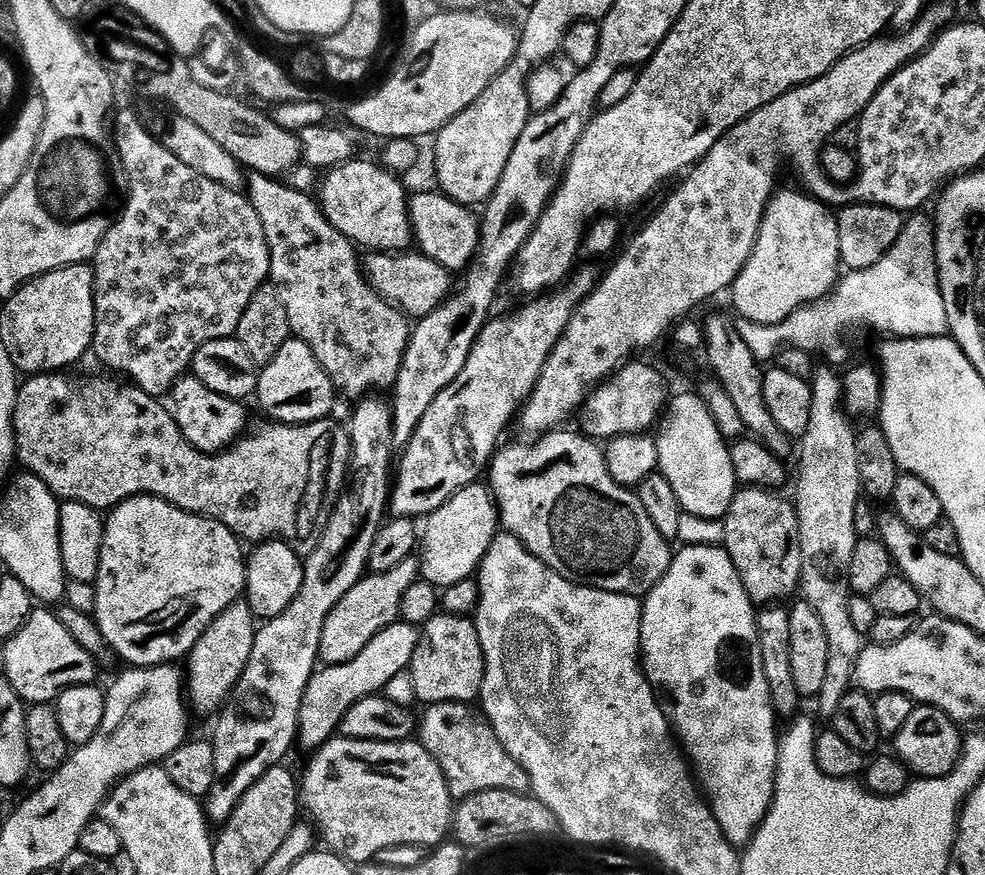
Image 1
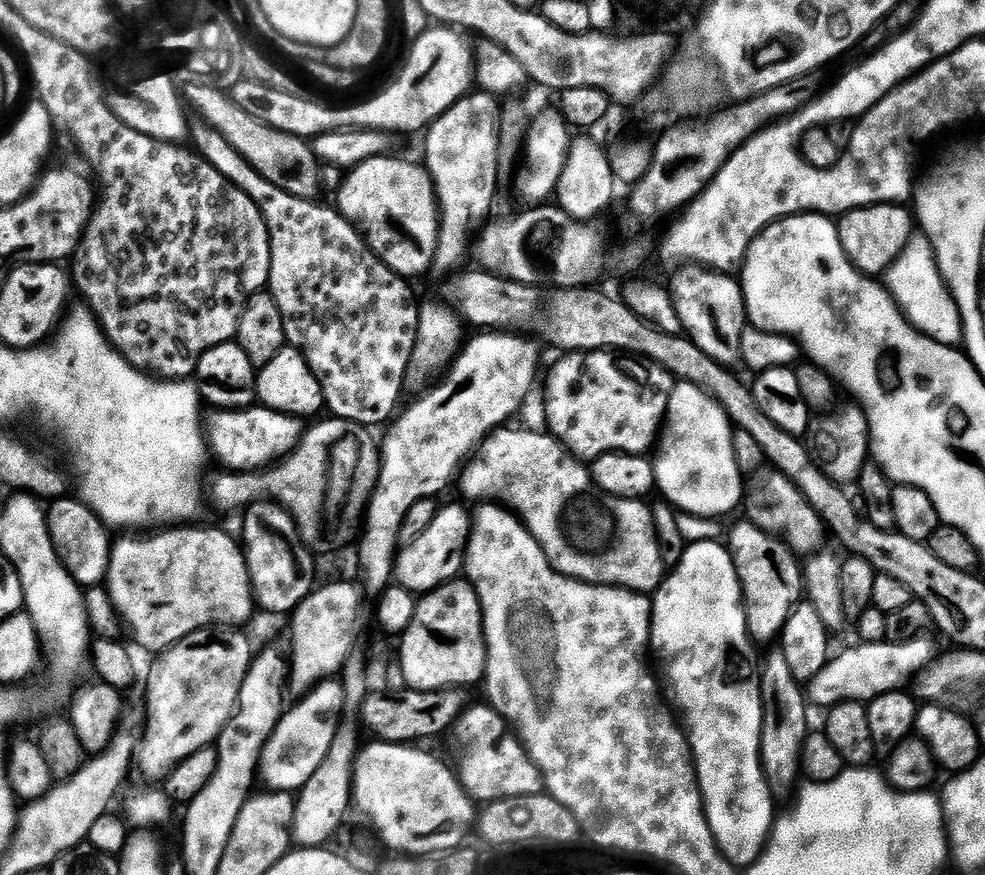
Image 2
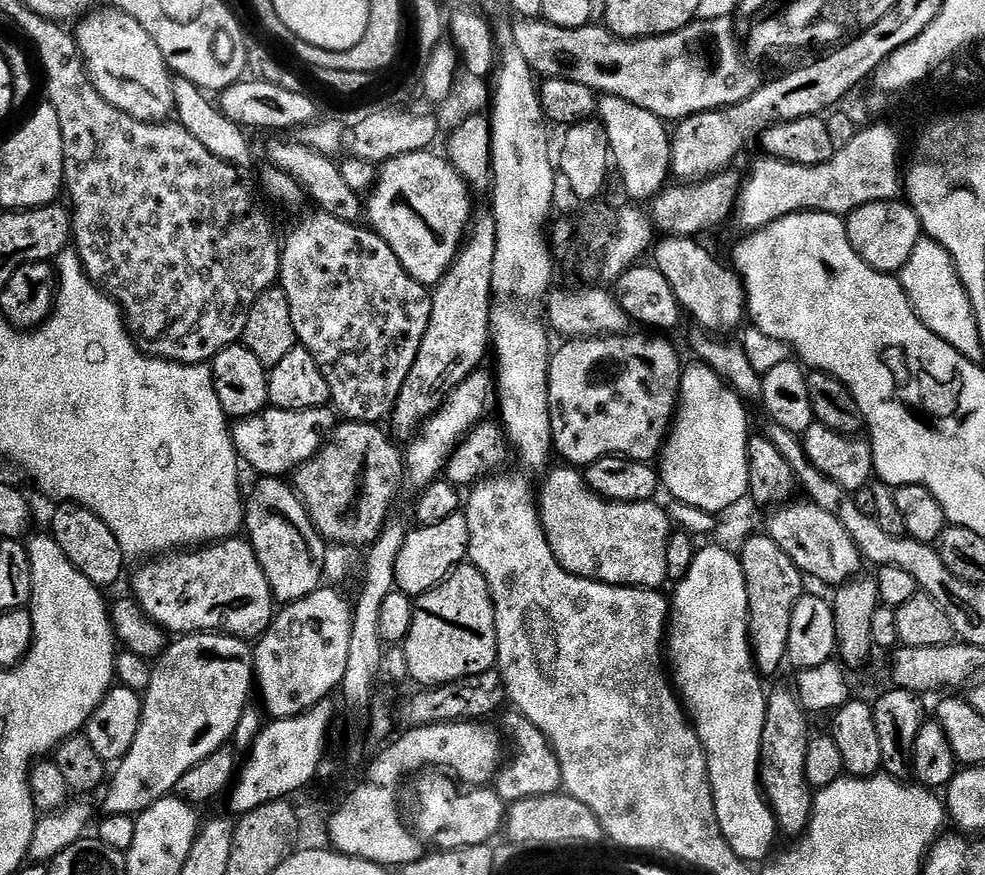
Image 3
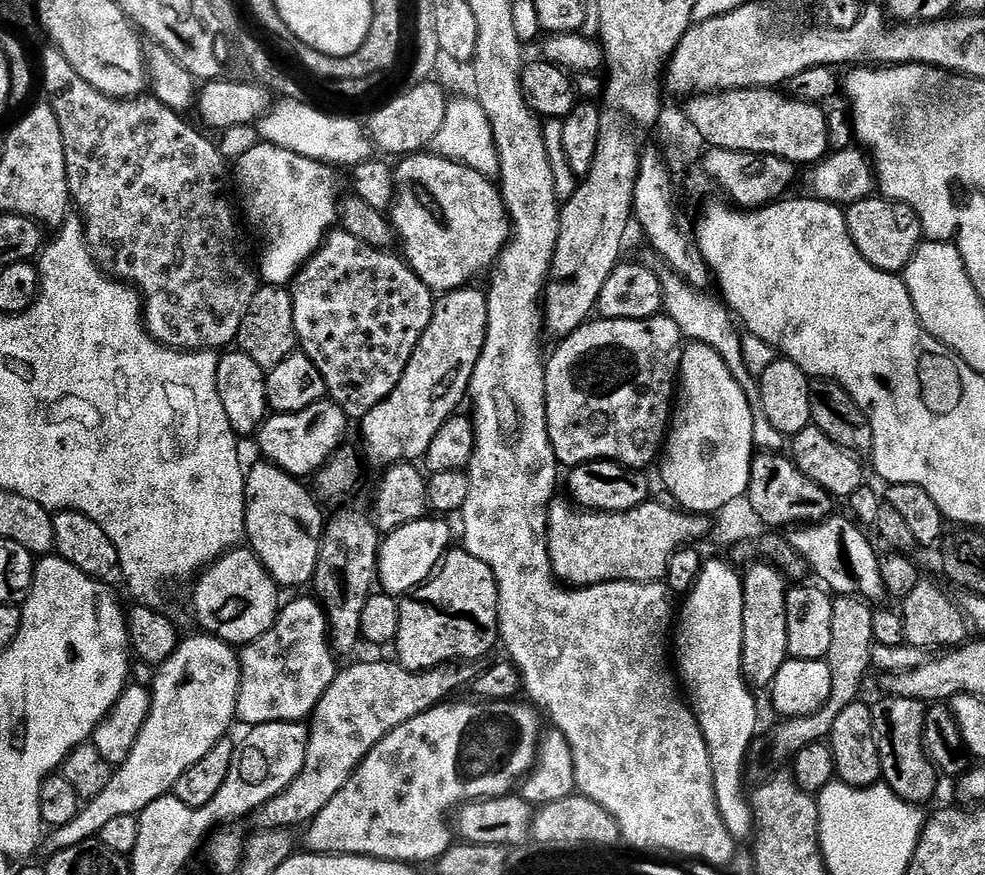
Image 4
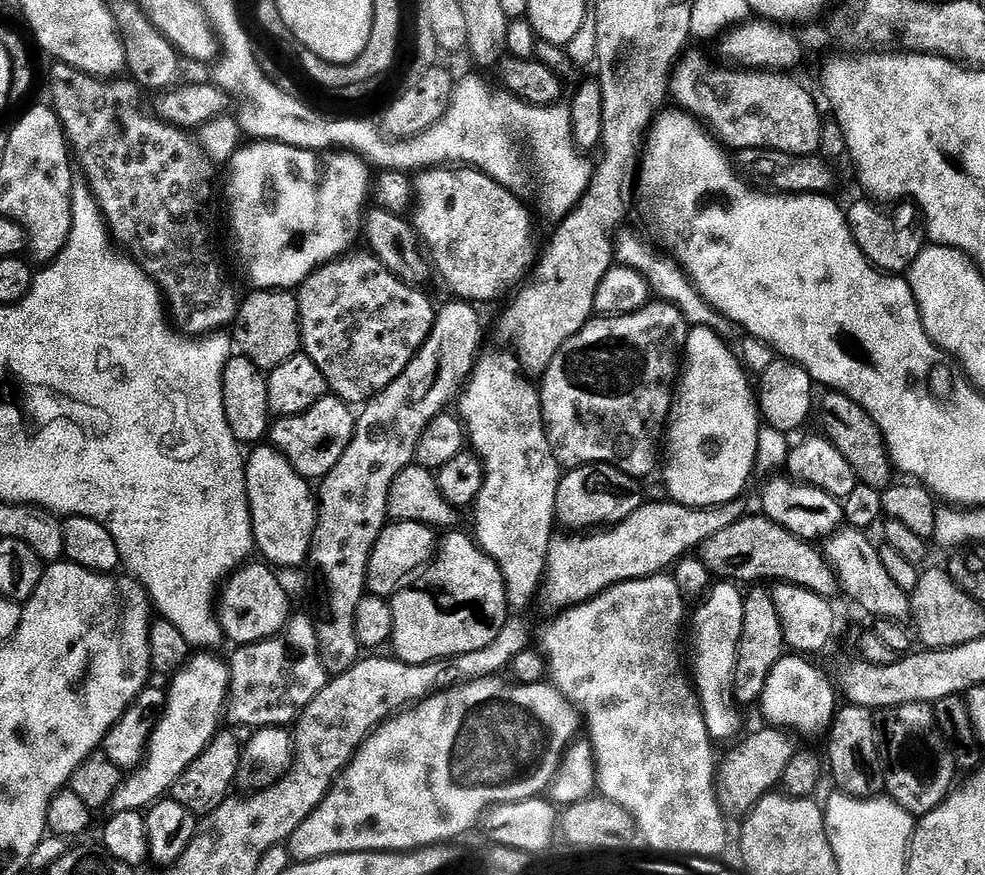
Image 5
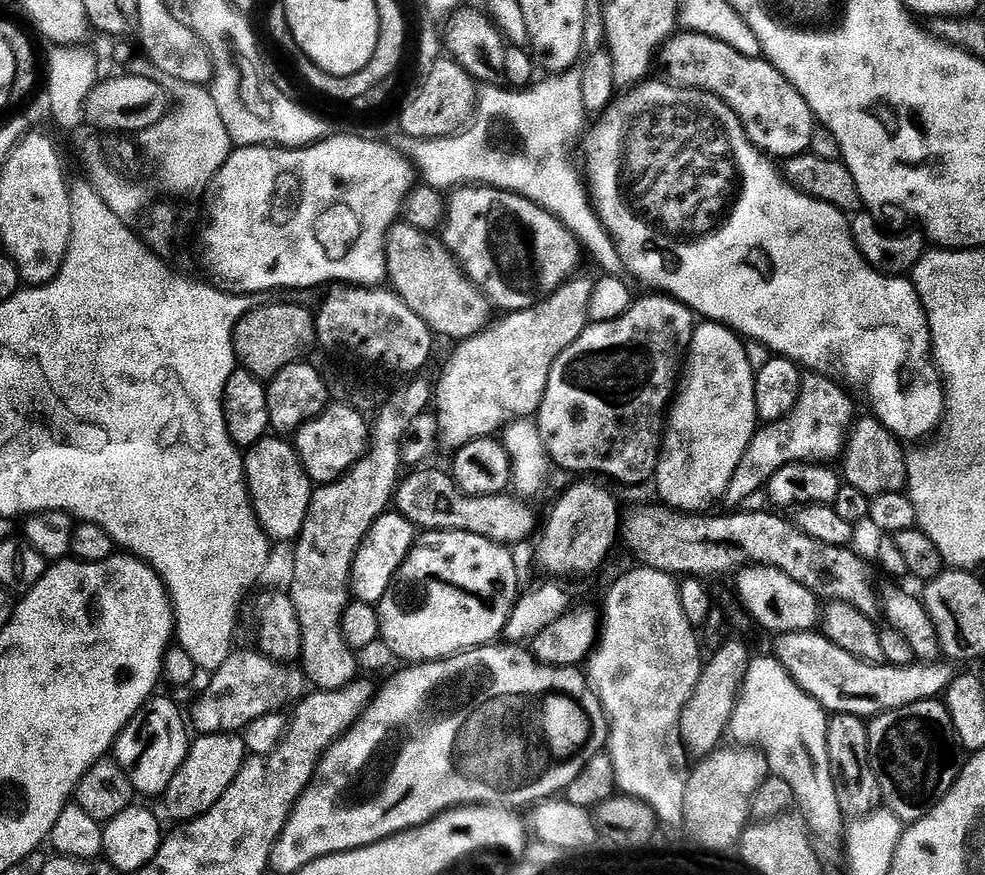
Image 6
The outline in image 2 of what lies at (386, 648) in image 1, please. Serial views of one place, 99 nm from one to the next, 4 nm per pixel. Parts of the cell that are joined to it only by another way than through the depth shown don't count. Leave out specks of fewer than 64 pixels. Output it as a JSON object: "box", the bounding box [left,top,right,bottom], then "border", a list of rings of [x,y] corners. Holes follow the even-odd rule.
{"box":[259,678,346,793],"border":[[[336,678],[320,681],[311,692],[297,700],[300,701],[293,708],[291,705],[285,711],[260,755],[259,775],[269,789],[277,792],[299,793],[300,788],[314,778],[314,770],[318,770],[326,754],[330,754],[330,746],[346,716],[344,685]]]}

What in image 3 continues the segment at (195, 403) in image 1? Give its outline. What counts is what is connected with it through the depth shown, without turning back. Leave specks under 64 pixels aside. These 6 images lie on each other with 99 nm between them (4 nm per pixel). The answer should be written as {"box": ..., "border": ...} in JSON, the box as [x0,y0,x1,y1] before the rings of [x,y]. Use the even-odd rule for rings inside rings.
{"box":[231,406,334,478],"border":[[[269,406],[257,416],[241,419],[237,423],[240,425],[231,429],[232,445],[247,467],[249,464],[254,471],[260,472],[256,474],[280,478],[305,464],[320,449],[334,427],[332,416],[333,409],[328,406],[297,412]]]}

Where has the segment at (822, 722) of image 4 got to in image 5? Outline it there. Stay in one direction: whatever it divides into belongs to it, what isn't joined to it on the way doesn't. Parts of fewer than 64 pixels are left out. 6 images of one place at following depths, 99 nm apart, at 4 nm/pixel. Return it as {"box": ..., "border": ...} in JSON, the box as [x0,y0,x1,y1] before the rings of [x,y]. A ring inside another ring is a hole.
{"box":[714,726,794,814],"border":[[[764,726],[761,732],[750,733],[741,744],[733,743],[731,745],[733,748],[725,756],[722,756],[722,759],[719,761],[714,779],[716,798],[725,813],[741,812],[741,814],[747,814],[751,812],[756,804],[761,803],[765,799],[764,795],[772,787],[775,789],[779,785],[782,774],[794,755],[794,749],[792,749],[792,744],[788,739],[790,739],[790,736],[787,731],[775,726]]]}

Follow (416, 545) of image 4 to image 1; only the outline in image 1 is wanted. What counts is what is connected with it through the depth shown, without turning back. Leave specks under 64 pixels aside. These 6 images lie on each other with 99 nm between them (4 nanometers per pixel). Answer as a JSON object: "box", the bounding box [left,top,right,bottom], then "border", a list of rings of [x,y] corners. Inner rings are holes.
{"box":[418,483,498,590],"border":[[[483,483],[458,490],[441,508],[427,517],[418,548],[420,576],[434,587],[447,590],[477,575],[486,550],[498,535],[498,509],[495,499]]]}

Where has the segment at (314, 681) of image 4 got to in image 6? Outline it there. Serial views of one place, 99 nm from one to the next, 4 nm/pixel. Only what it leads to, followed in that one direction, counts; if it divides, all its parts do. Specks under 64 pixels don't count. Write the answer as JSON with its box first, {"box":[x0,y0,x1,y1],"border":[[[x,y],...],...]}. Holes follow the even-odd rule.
{"box":[190,650,306,734],"border":[[[259,650],[253,652],[233,651],[222,662],[217,672],[211,673],[208,689],[200,696],[200,701],[190,712],[190,724],[200,734],[209,732],[239,733],[250,722],[271,712],[284,712],[287,704],[299,701],[306,692],[306,677],[303,667],[291,668],[288,662],[281,662],[264,655]]]}

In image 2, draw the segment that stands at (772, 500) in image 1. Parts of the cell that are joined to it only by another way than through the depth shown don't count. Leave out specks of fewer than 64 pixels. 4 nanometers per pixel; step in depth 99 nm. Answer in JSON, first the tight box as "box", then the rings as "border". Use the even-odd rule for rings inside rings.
{"box":[726,522,805,641],"border":[[[743,522],[726,532],[726,547],[732,556],[740,588],[744,591],[744,613],[753,641],[772,640],[783,633],[786,622],[805,595],[804,570],[797,553],[779,535]]]}

